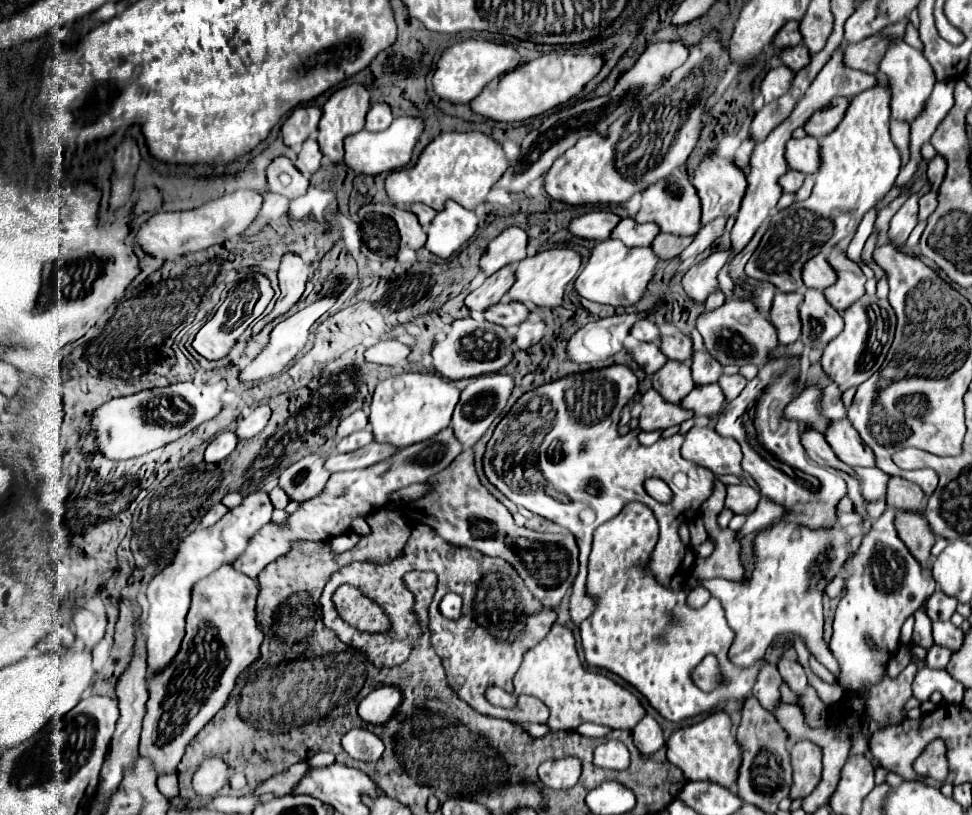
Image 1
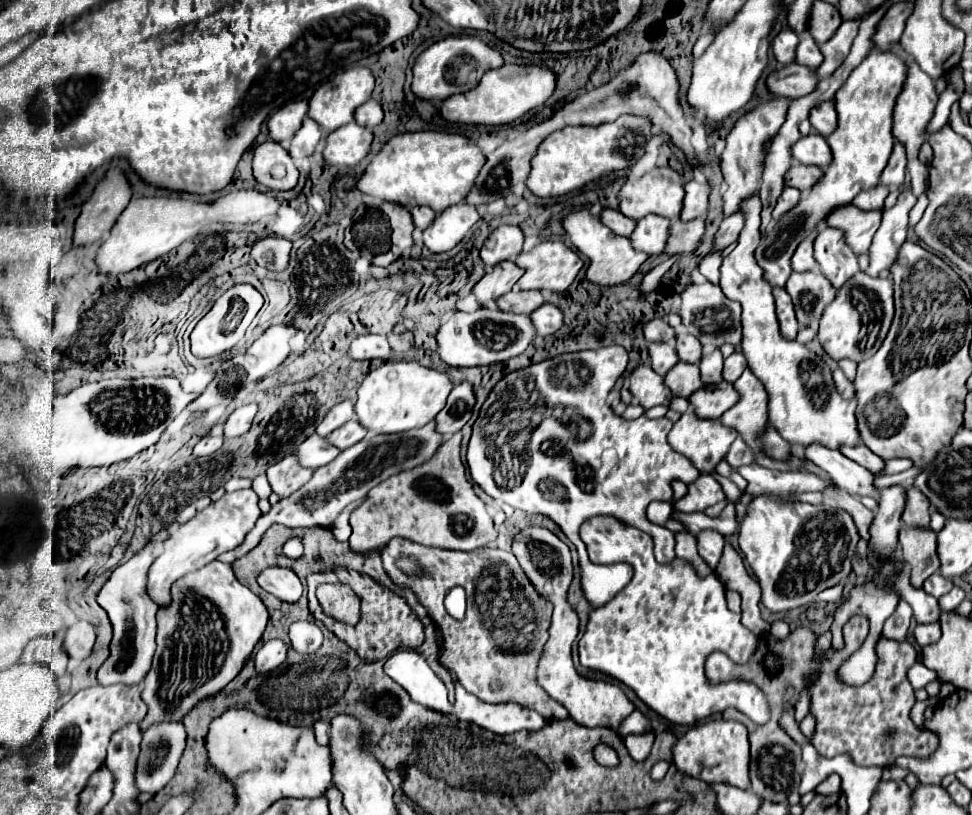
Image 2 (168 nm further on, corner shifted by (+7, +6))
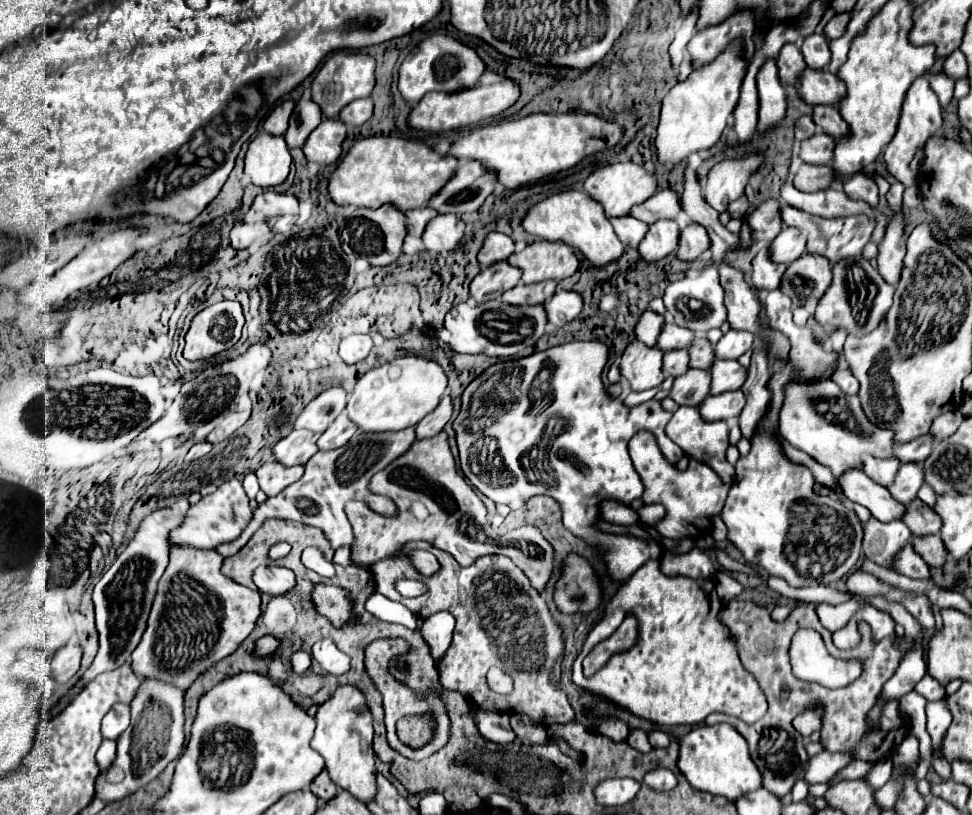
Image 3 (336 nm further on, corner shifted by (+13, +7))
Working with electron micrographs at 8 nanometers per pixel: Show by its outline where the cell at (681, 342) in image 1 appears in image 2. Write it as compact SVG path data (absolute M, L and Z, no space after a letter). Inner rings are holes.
M677 334L677 356L683 362L699 362L701 358L701 344L691 334Z

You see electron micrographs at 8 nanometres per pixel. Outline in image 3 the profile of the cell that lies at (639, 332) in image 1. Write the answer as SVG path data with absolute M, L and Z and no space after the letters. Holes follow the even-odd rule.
M671 321L665 323L661 335L659 335L659 341L657 341L657 347L663 349L663 351L669 351L669 349L687 349L693 341L693 333L691 329L683 329L683 327L677 327L673 325Z

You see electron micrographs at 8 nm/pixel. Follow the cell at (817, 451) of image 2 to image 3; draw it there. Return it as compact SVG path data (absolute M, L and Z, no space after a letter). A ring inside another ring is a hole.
M851 471L843 481L839 481L843 493L853 503L859 503L871 511L875 519L881 523L889 523L895 519L903 519L905 505L899 503L891 493L887 493L885 487L869 479L863 471Z

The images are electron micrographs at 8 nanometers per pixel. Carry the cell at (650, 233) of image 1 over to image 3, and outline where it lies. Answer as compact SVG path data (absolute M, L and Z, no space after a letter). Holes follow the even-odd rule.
M657 221L649 225L647 237L639 243L639 253L645 261L659 261L673 253L679 243L679 227L675 221Z

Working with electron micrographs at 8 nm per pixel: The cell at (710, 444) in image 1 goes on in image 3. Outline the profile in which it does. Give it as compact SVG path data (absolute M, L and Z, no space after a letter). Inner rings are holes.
M687 405L679 407L679 409L673 413L671 421L667 423L667 437L669 437L673 443L677 443L689 457L693 457L693 459L697 459L697 461L705 461L707 465L711 465L711 469L715 469L715 471L723 477L723 481L733 483L733 479L735 479L735 467L729 465L727 459L725 459L725 451L727 451L727 447L729 447L727 435L729 435L729 427L727 427L725 421L707 423L707 421L701 419L697 407L687 407Z

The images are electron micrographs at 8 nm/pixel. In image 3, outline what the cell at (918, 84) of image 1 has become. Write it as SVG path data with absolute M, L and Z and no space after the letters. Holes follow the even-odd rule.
M919 77L919 81L915 81L915 85L911 85L911 89L907 91L897 133L895 133L895 137L889 141L889 145L885 147L885 153L883 153L883 159L885 159L885 163L887 163L889 173L891 173L897 181L901 181L905 187L911 187L911 185L917 181L917 175L911 173L911 169L909 169L911 157L917 153L917 149L921 149L921 147L925 145L925 141L927 141L929 137L933 137L933 135L941 129L941 125L943 125L941 105L939 105L935 93L931 91L927 79L925 79L925 77Z

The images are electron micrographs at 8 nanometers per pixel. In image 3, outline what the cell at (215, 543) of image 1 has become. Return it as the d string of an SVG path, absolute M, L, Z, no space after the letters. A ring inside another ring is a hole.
M231 479L219 485L215 493L201 497L199 503L189 507L183 525L177 527L175 533L171 533L171 543L173 545L195 545L199 549L215 549L219 543L237 539L247 527L247 523L251 521L251 517L253 517L253 511L249 507L249 497L245 495L241 481Z

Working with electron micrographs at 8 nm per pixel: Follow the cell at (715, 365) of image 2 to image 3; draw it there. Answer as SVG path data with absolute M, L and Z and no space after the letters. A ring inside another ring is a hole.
M717 359L715 365L711 367L711 373L713 373L711 395L737 391L747 381L747 369L739 361L733 361L733 359L731 361Z

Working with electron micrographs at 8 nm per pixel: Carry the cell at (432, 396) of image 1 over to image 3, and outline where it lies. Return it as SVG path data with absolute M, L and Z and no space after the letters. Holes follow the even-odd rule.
M415 355L397 357L391 363L367 371L357 381L347 403L347 415L361 431L399 431L417 425L425 415L429 415L439 405L445 387L447 377L435 361Z

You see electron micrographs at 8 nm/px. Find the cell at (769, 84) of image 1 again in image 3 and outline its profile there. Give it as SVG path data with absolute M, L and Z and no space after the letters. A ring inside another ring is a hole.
M807 69L807 73L803 73L803 81L801 81L801 91L799 91L799 97L803 99L803 101L807 101L809 105L835 105L835 103L823 103L823 101L841 101L843 97L845 97L845 93L847 93L847 87L845 87L845 83L837 77L837 75L833 75L833 73L829 73L827 69L821 69L821 71L813 71L813 69Z

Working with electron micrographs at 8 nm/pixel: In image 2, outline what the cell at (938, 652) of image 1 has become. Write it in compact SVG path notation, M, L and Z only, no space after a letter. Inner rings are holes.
M919 624L913 634L919 646L927 646L927 644L935 644L937 638L941 638L941 628L939 624Z

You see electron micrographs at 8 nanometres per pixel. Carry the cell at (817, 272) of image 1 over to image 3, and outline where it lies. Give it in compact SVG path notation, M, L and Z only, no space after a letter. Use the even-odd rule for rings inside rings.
M795 227L781 229L781 233L769 245L771 261L783 263L783 265L789 265L791 261L795 261L795 257L803 255L803 251L805 251L805 237Z

